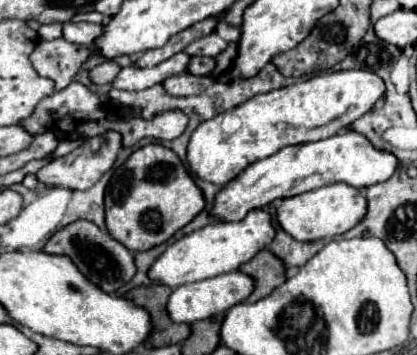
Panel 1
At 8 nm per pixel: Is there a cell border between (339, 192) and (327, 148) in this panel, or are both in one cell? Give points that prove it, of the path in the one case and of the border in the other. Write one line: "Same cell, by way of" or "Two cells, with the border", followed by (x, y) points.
Two cells, with the border (299, 195), (334, 183), (346, 183), (346, 185), (351, 185), (356, 189), (364, 191)

